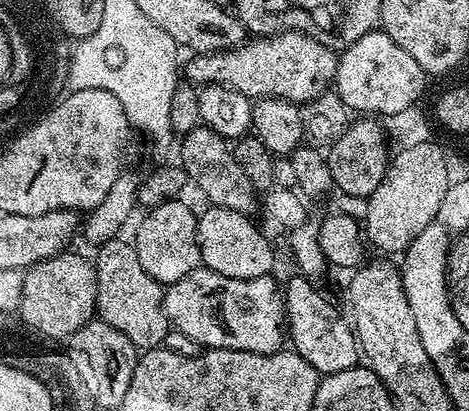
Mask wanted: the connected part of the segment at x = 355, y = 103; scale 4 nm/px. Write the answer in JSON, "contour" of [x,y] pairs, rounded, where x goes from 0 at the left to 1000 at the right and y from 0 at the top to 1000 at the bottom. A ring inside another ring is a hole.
{"contour":[[[795,75],[772,85],[763,105],[723,131],[712,221],[733,243],[744,268],[759,273],[761,265],[768,273],[761,277],[836,290],[868,277],[868,265],[902,231],[904,195],[904,168],[883,153],[878,136],[866,134],[866,124],[857,124],[857,114],[849,114],[832,85],[817,75]]]}

